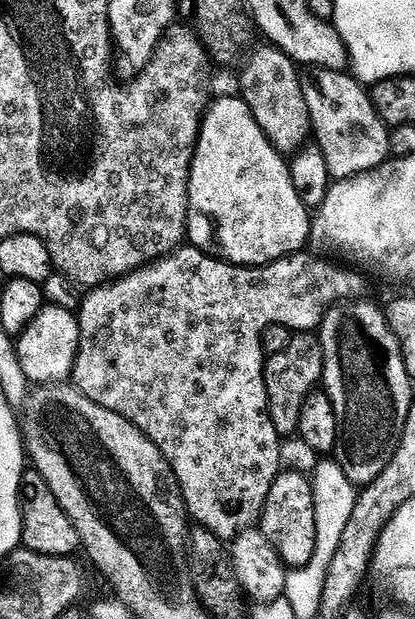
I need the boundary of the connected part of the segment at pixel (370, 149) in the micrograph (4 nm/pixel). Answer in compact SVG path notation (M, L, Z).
M320 69L316 75L317 86L326 102L319 106L321 116L312 117L311 129L315 132L315 142L326 160L330 177L334 181L348 180L386 163L390 159L390 129L375 111L370 93L362 90L346 71Z

